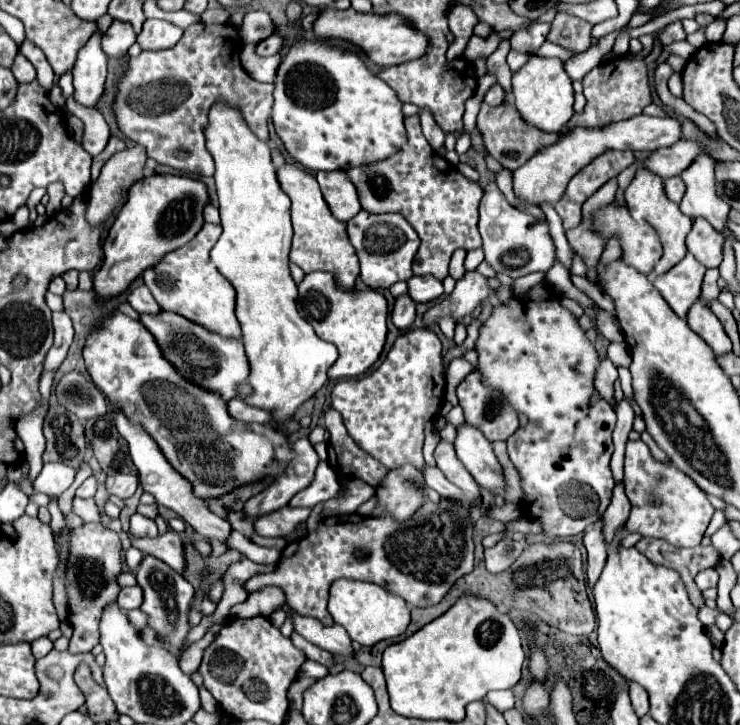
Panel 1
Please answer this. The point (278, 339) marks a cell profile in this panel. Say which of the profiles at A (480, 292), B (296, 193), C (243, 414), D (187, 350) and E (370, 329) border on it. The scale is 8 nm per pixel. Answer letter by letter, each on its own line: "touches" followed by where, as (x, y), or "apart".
A: apart
B: touches (290, 211)
C: touches (260, 408)
D: touches (247, 358)
E: touches (315, 331)

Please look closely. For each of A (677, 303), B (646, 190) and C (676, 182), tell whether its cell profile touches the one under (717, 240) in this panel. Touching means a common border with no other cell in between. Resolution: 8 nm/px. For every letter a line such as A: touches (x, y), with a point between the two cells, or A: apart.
A: touches (697, 258)
B: touches (686, 237)
C: apart

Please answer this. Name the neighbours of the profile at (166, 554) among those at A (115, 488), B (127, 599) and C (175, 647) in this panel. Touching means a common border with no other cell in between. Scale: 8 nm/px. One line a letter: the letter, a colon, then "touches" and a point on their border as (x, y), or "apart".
A: apart
B: apart
C: touches (164, 563)

